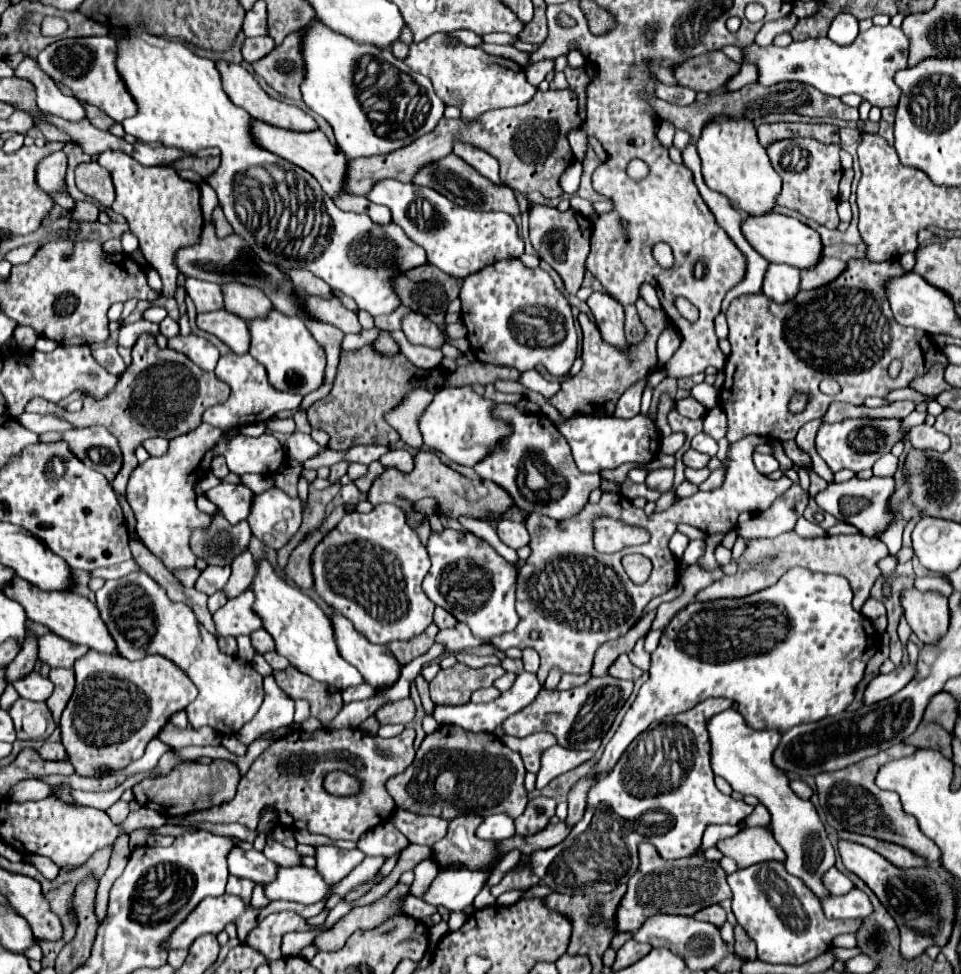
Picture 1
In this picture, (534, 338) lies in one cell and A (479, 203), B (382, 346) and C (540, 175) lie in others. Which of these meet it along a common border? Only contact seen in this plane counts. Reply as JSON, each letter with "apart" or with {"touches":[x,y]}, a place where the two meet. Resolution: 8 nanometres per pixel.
{"A":"apart","B":"apart","C":"apart"}

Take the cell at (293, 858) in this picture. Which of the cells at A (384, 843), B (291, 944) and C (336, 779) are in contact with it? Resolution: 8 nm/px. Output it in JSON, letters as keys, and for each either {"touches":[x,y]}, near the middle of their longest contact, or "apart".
{"A":"apart","B":"apart","C":"apart"}

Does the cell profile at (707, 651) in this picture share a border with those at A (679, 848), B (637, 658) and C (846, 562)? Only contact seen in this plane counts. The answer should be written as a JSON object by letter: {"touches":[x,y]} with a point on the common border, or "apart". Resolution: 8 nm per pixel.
{"A":{"touches":[661,720]},"B":{"touches":[650,662]},"C":{"touches":[779,579]}}

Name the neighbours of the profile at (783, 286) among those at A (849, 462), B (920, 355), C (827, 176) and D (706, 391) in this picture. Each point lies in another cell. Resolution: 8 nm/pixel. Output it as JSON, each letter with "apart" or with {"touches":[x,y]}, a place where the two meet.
{"A":"apart","B":{"touches":[776,301]},"C":"apart","D":"apart"}

